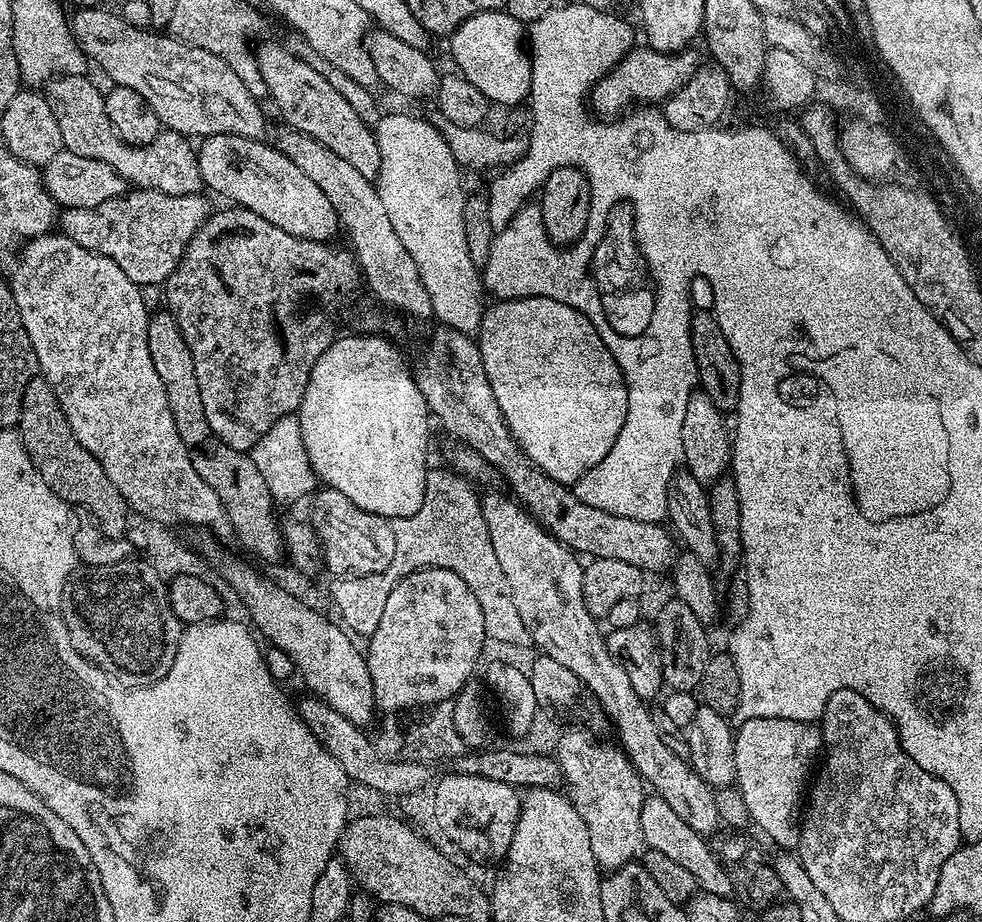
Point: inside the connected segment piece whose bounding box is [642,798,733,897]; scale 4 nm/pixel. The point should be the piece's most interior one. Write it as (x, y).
(662, 829)

